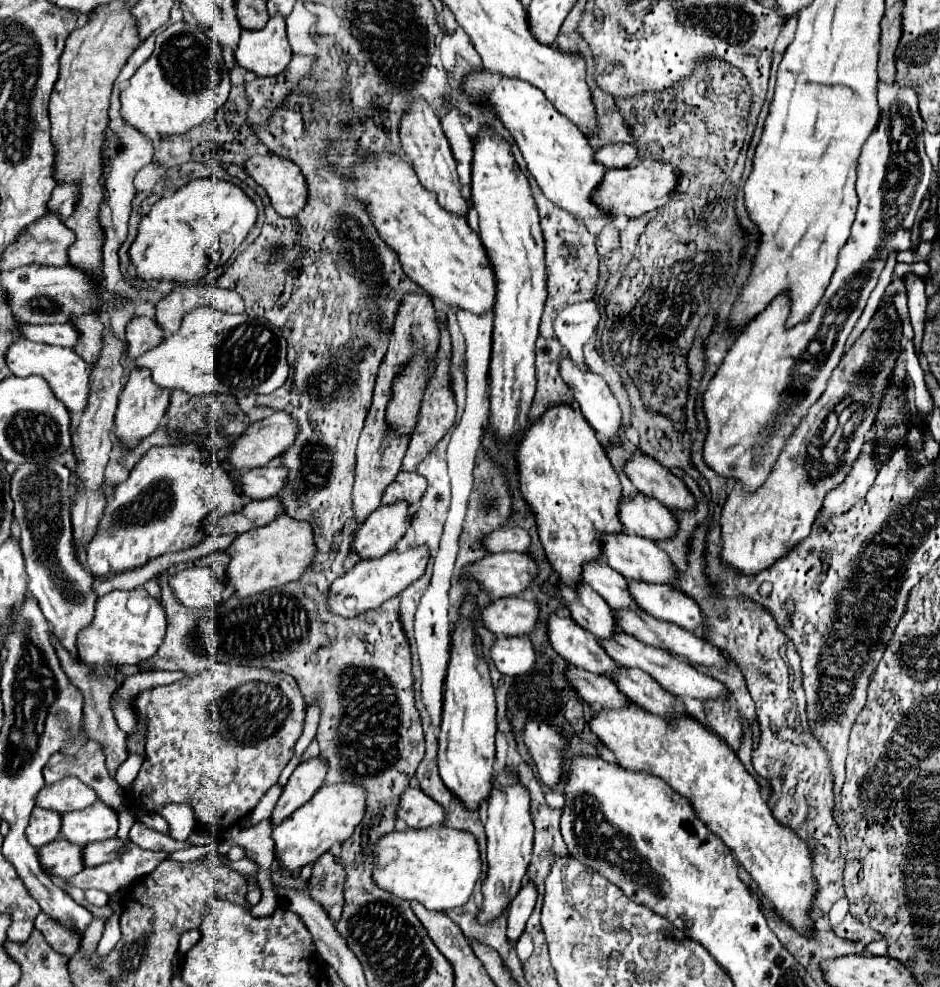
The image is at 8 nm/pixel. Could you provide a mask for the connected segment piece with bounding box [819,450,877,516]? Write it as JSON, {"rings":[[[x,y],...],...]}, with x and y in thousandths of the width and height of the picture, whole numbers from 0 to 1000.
{"rings":[[[927,456],[924,460],[914,462],[907,474],[903,476],[901,484],[897,486],[897,490],[878,503],[871,523],[893,523],[901,519],[910,509],[914,509],[924,498],[931,484],[933,484],[933,472]]]}

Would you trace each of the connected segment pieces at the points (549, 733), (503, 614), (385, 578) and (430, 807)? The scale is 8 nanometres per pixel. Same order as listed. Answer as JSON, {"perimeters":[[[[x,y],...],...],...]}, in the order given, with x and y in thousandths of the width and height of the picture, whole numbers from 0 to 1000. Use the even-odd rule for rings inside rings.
{"perimeters":[[[[563,729],[556,738],[556,752],[569,772],[571,784],[580,796],[590,796],[597,788],[597,764],[603,750],[584,734]]],[[[531,606],[512,618],[512,632],[529,644],[556,644],[567,638],[571,622],[573,614],[567,608]]],[[[452,553],[435,555],[429,561],[414,559],[407,565],[399,567],[384,567],[380,569],[367,584],[359,586],[348,602],[348,618],[356,624],[376,626],[390,618],[403,616],[407,610],[412,610],[418,604],[424,604],[427,598],[431,598],[435,592],[439,592],[444,586],[450,584],[452,573],[456,567],[456,559]]],[[[437,792],[435,798],[424,809],[422,829],[433,835],[433,839],[456,839],[471,835],[471,819],[459,811],[452,802],[446,800],[444,792]]]]}

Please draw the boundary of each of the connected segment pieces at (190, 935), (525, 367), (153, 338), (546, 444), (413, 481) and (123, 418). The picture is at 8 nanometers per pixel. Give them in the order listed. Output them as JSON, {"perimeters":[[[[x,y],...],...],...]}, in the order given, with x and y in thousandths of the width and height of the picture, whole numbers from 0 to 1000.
{"perimeters":[[[[211,941],[195,944],[195,946],[193,946],[193,950],[190,950],[190,965],[193,965],[193,967],[197,967],[201,960],[205,960],[205,958],[210,956],[213,950],[214,944],[212,944]]],[[[514,130],[505,146],[503,158],[501,203],[510,215],[510,241],[518,251],[522,270],[527,272],[527,330],[524,330],[524,359],[522,359],[522,432],[531,444],[554,440],[563,430],[563,413],[569,399],[569,344],[573,340],[573,324],[582,304],[582,274],[580,274],[580,243],[573,229],[573,217],[561,180],[552,172],[544,148],[529,140],[527,134]]],[[[141,322],[135,328],[135,359],[137,363],[148,363],[156,355],[165,353],[173,344],[173,334],[161,322]]],[[[603,409],[584,413],[578,426],[569,426],[556,438],[548,468],[552,498],[569,523],[582,567],[599,592],[610,596],[618,588],[620,569],[639,567],[637,541],[663,537],[656,521],[661,505],[659,482],[631,434],[620,426],[618,415],[614,411],[603,413]]],[[[424,478],[424,482],[420,482],[420,490],[416,490],[412,498],[407,498],[407,513],[420,511],[424,507],[431,507],[433,511],[441,511],[448,507],[452,494],[454,494],[454,486],[450,486],[450,482],[441,478]]],[[[141,373],[137,379],[137,385],[127,401],[127,411],[124,411],[124,419],[122,419],[122,442],[127,446],[127,452],[133,456],[141,456],[144,452],[148,452],[148,448],[152,444],[156,444],[163,436],[169,434],[176,417],[178,417],[178,409],[180,409],[180,395],[173,393],[173,397],[169,397],[171,393],[165,391],[165,387],[161,385],[161,377],[159,375],[148,375]]]]}

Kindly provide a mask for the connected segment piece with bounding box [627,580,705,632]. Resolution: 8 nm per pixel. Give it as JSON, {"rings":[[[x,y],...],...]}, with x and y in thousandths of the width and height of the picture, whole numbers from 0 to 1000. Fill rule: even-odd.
{"rings":[[[667,588],[667,596],[680,616],[701,628],[716,630],[733,640],[748,640],[748,624],[744,614],[712,592],[688,592],[684,588]]]}

